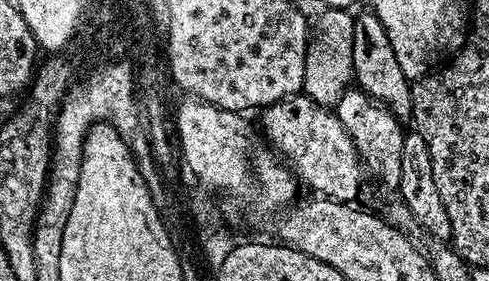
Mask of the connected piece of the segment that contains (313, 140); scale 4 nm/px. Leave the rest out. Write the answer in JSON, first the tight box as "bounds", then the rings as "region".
{"bounds":[261,92,365,204],"region":[[[300,92],[294,98],[274,102],[262,114],[261,130],[266,141],[278,151],[282,161],[302,185],[304,182],[309,189],[319,193],[316,195],[327,200],[348,204],[356,201],[365,179],[365,167],[349,132],[345,132],[334,112]]]}

